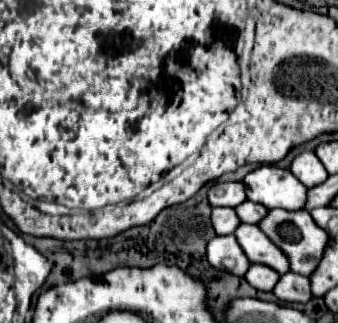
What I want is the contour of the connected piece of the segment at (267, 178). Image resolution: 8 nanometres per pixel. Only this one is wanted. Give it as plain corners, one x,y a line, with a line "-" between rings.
262,165
244,177
250,201
266,209
300,211
306,205
308,189
288,171
276,165

